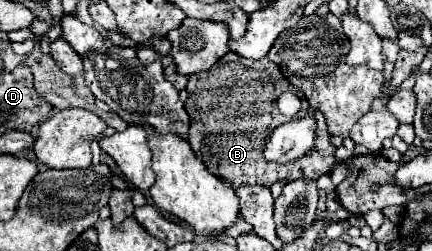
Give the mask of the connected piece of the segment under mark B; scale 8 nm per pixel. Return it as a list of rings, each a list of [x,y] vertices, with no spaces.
[[[224,54],[210,70],[204,70],[202,74],[194,74],[188,80],[188,100],[186,100],[186,112],[192,120],[190,136],[186,140],[190,142],[192,150],[206,162],[206,168],[226,178],[232,184],[264,184],[272,186],[276,180],[296,180],[296,178],[320,178],[326,172],[332,172],[336,160],[334,152],[336,148],[330,142],[330,132],[324,120],[324,114],[314,112],[318,122],[318,136],[316,136],[316,148],[292,162],[292,164],[276,164],[268,162],[262,154],[266,146],[266,138],[270,136],[272,128],[284,122],[286,118],[280,114],[276,106],[276,98],[286,92],[294,90],[290,82],[286,82],[284,74],[278,70],[270,58],[260,60],[246,60],[238,54]]]

